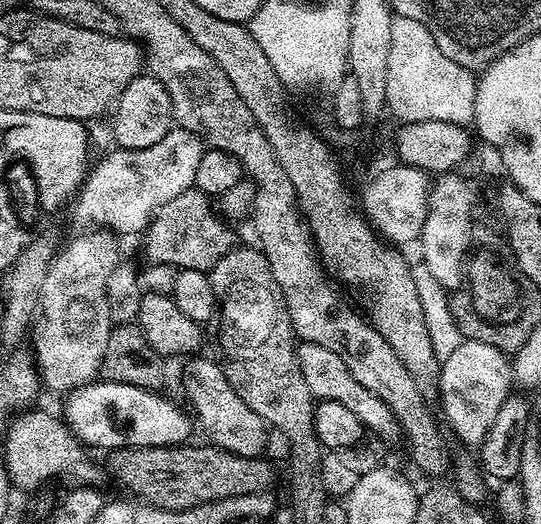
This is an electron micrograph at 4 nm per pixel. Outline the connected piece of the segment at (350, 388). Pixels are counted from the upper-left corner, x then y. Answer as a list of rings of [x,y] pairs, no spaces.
[[[300,341],[296,347],[298,355],[298,367],[302,367],[302,379],[306,379],[306,387],[310,387],[313,398],[317,402],[333,401],[342,403],[342,407],[349,409],[364,425],[369,434],[375,435],[381,442],[389,443],[397,436],[401,436],[400,420],[394,415],[394,411],[383,401],[374,395],[374,391],[366,391],[354,375],[350,375],[350,370],[346,368],[346,363],[334,351],[328,350],[327,347],[318,347],[318,343],[309,341]]]

